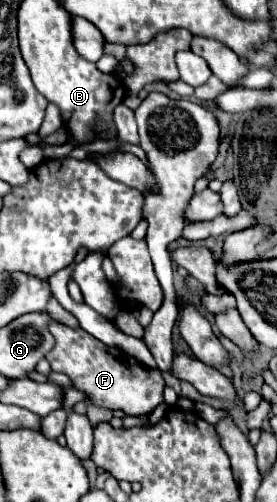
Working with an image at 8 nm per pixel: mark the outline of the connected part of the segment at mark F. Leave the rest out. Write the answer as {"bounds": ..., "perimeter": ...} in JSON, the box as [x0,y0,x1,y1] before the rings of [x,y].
{"bounds":[46,322,162,416],"perimeter":[[[56,322],[52,324],[52,334],[56,338],[56,346],[52,352],[48,352],[46,360],[54,372],[68,374],[74,386],[88,394],[90,402],[110,410],[120,408],[130,416],[152,412],[158,404],[162,404],[162,374],[154,374],[152,368],[128,356],[120,348],[108,348],[82,328],[68,328],[66,324]]]}

